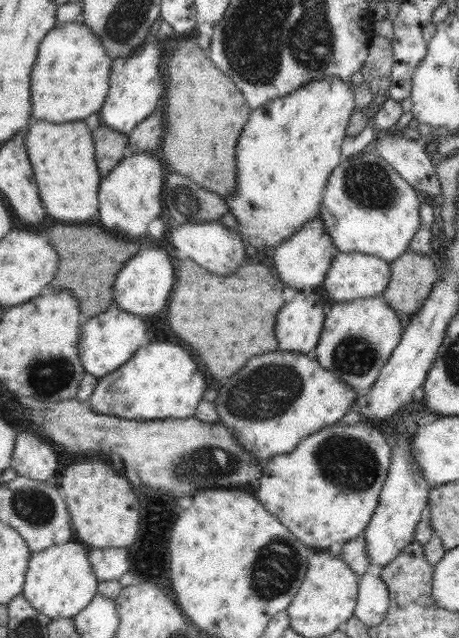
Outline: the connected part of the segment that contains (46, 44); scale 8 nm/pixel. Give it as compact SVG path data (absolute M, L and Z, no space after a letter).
M62 21L52 28L40 42L38 55L31 71L31 115L33 120L43 120L62 124L85 120L86 117L97 113L106 101L109 90L109 75L113 59L108 57L100 40L83 22L64 23Z

